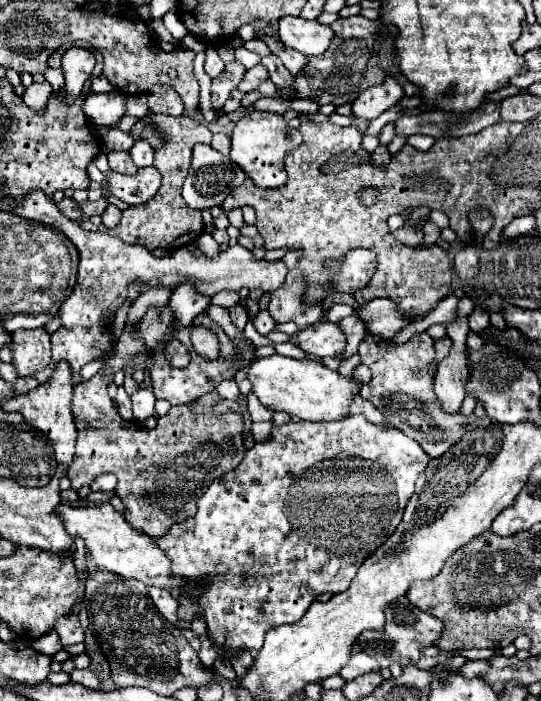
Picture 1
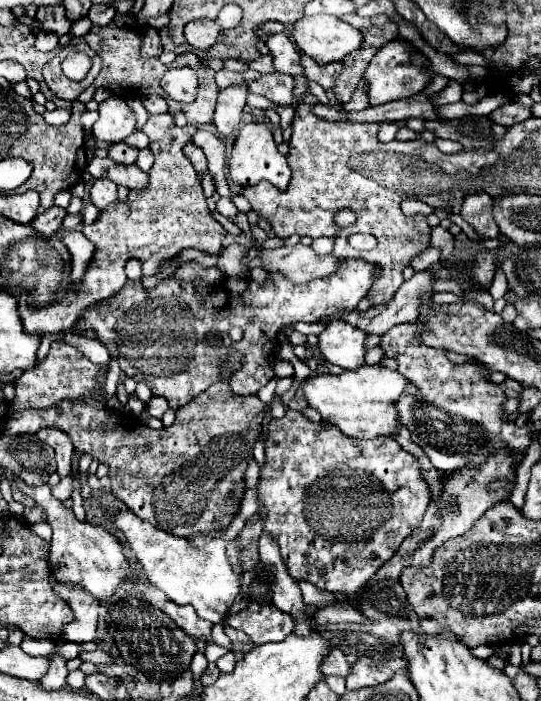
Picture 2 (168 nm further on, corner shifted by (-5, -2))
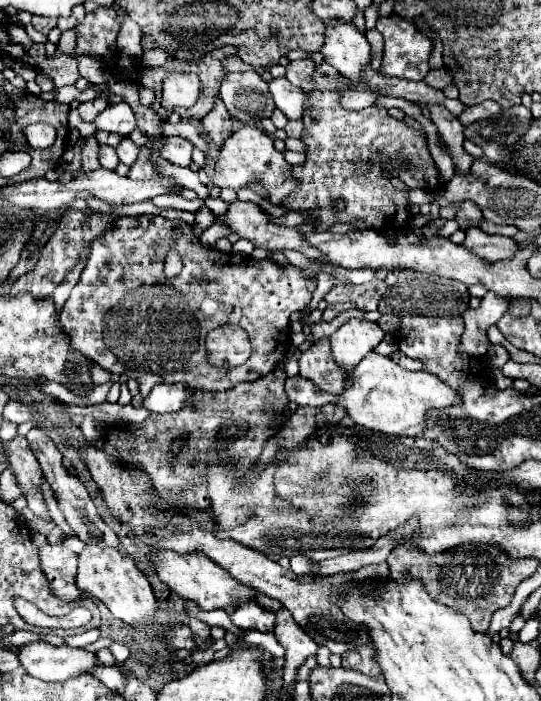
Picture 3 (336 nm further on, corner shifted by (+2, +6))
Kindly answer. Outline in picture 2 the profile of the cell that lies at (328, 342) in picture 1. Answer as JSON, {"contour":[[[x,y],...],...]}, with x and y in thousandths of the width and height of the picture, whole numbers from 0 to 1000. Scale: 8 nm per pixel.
{"contour":[[[616,454],[590,476],[586,494],[608,519],[630,522],[634,528],[656,528],[671,519],[675,482],[678,476],[667,471],[630,454]]]}

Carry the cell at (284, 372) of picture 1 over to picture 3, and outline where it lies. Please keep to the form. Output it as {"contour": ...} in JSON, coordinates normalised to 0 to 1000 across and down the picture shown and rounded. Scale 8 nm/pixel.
{"contour":[[[695,502],[669,511],[643,545],[647,551],[621,568],[621,576],[636,579],[658,605],[710,619],[780,622],[787,613],[787,596],[799,585],[821,585],[854,573],[850,565],[802,534],[747,528],[725,511]]]}

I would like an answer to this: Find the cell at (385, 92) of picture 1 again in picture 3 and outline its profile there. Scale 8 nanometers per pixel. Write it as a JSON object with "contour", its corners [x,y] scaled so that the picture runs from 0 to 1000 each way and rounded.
{"contour":[[[728,17],[721,23],[699,26],[695,40],[710,51],[710,83],[706,83],[702,103],[710,108],[732,108],[732,111],[750,111],[750,114],[784,114],[787,106],[795,103],[791,83],[799,74],[799,60],[780,46],[773,46],[758,29],[747,29]]]}

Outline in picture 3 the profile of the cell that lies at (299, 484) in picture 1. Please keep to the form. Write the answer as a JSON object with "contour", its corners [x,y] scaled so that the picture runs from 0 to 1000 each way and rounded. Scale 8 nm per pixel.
{"contour":[[[451,862],[447,867],[436,867],[436,873],[425,882],[436,893],[455,899],[481,899],[481,902],[506,899],[506,873],[492,873],[473,862]]]}

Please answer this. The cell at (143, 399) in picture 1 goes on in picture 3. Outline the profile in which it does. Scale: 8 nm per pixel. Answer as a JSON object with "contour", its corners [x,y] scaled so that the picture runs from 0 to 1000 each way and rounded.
{"contour":[[[329,545],[329,548],[296,548],[296,551],[281,553],[281,559],[266,568],[262,579],[274,582],[277,588],[292,588],[292,591],[325,588],[344,576],[351,559],[355,559],[355,553],[348,553],[336,545]]]}

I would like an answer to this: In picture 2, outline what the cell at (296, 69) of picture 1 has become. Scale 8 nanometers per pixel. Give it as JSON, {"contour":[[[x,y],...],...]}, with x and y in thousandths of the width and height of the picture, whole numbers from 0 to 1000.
{"contour":[[[556,77],[556,86],[553,86],[556,97],[564,100],[564,108],[586,120],[593,120],[601,128],[604,126],[616,126],[616,117],[619,111],[627,108],[630,103],[630,91],[627,88],[612,88],[612,91],[586,91],[579,83]]]}

